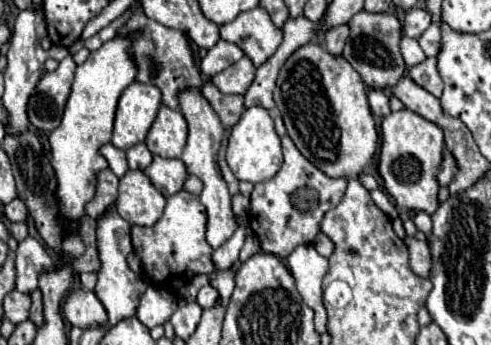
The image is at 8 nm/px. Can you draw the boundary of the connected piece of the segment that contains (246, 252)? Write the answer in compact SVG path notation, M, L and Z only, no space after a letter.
M250 234L247 236L244 246L240 251L239 259L241 260L241 262L244 262L260 250L261 246L259 239L257 238L257 236L255 236L255 234Z

